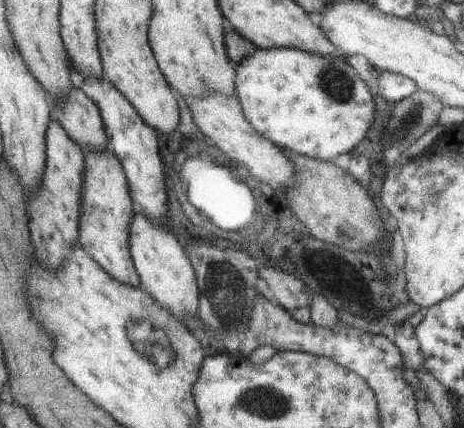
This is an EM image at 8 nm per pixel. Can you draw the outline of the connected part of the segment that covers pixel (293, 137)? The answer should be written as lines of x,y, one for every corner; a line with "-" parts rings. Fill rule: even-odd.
255,47
255,51
243,57
235,68
235,97
245,120
257,133
282,149
316,160
331,161
335,155
349,154
365,137
373,121
375,105
369,88
341,56
329,59
327,55
307,53
295,47

